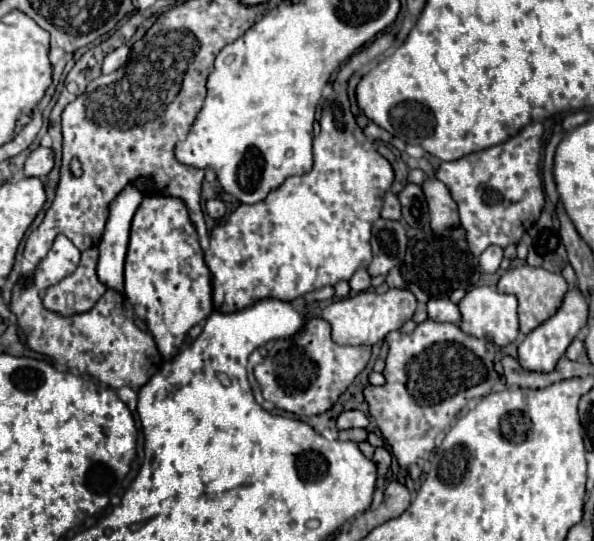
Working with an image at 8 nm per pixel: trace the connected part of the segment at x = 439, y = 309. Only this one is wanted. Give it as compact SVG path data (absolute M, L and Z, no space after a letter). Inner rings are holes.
M450 298L430 300L426 310L428 310L430 320L434 320L434 322L454 322L454 324L458 324L460 318L462 318L460 308L454 302L450 302Z

